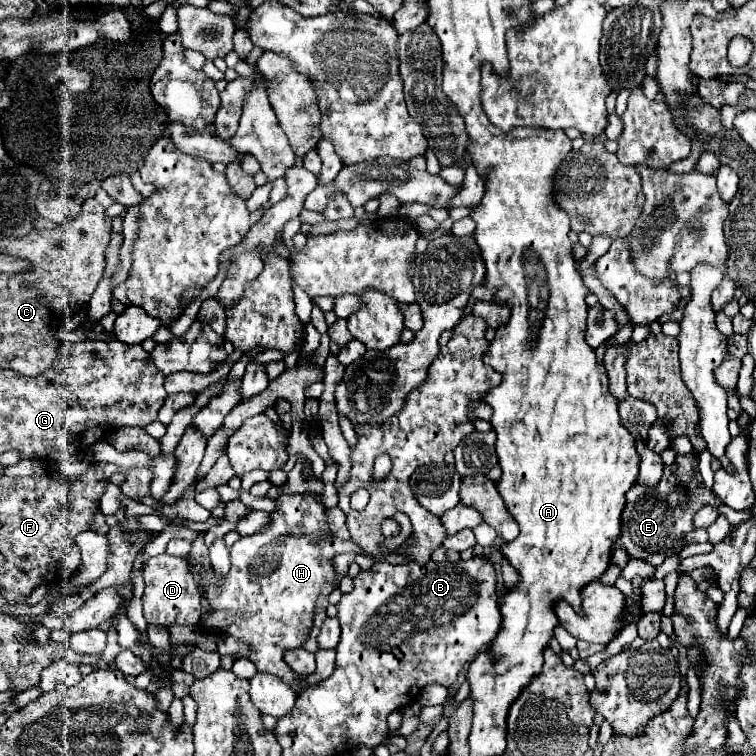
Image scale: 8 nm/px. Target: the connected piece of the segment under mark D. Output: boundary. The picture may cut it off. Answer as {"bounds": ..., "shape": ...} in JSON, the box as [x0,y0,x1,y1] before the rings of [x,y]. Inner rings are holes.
{"bounds":[143,553,201,627],"shape":[[[162,553],[151,557],[143,569],[145,577],[145,593],[143,593],[143,615],[147,623],[171,627],[171,625],[197,625],[201,617],[201,595],[197,591],[197,583],[193,581],[187,561],[181,557],[173,557]]]}

